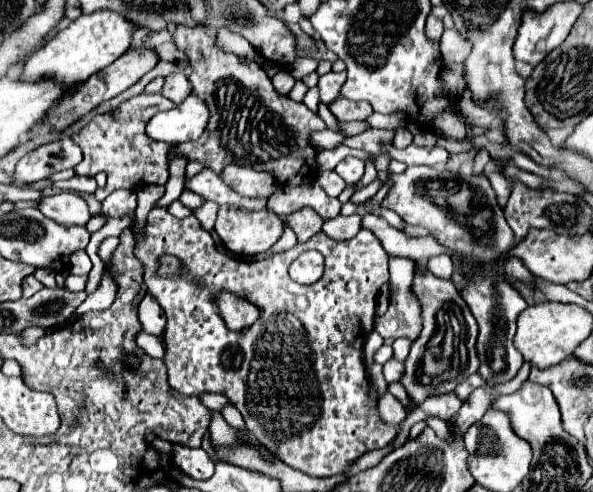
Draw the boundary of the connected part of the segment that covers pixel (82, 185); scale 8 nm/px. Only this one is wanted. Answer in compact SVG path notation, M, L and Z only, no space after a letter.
M73 176L69 180L63 182L53 182L55 188L59 190L73 190L73 192L95 192L97 190L97 182L95 178L83 178L83 176Z

